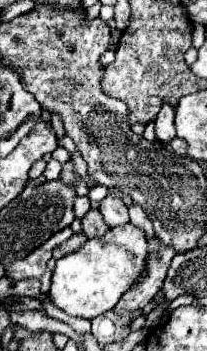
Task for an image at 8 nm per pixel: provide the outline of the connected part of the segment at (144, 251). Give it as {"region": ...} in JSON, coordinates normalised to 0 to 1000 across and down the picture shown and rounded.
{"region":[[[638,635],[570,641],[493,675],[425,681],[396,709],[271,744],[242,823],[251,863],[329,897],[406,909],[454,909],[551,880],[580,846],[696,783],[715,721],[725,709],[696,658],[647,647]]]}

